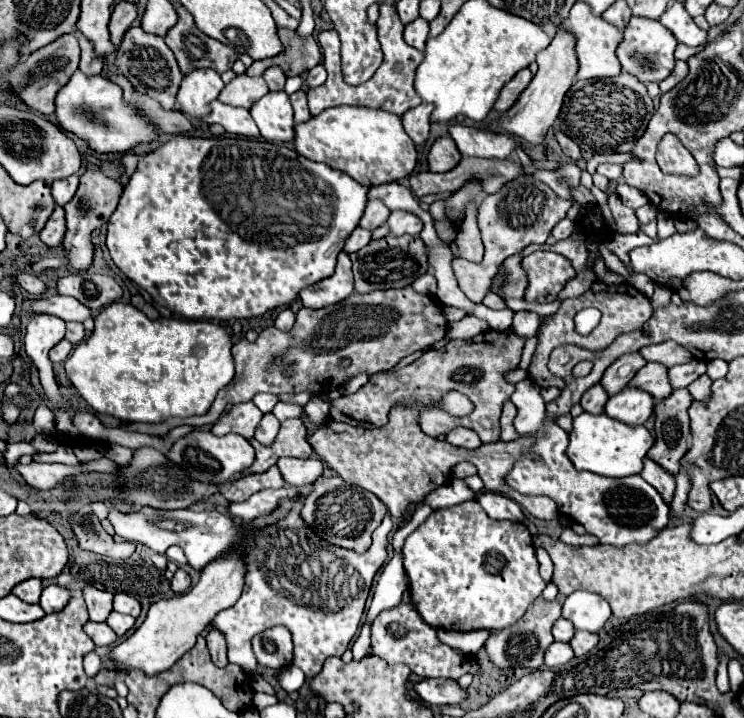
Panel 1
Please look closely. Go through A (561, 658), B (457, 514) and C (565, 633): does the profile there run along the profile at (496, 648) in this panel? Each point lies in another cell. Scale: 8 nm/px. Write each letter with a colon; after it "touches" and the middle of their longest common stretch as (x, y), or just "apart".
A: touches (544, 653)
B: touches (522, 615)
C: touches (552, 627)

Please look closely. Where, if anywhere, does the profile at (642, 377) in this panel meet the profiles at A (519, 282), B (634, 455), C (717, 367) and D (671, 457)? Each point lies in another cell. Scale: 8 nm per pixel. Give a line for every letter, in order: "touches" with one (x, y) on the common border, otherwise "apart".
A: apart
B: apart
C: apart
D: touches (666, 397)

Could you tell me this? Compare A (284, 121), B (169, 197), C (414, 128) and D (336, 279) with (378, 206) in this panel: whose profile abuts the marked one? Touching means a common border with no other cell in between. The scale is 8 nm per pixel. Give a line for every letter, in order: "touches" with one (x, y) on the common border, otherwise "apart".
A: apart
B: touches (363, 212)
C: apart
D: apart

